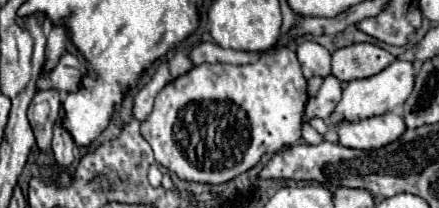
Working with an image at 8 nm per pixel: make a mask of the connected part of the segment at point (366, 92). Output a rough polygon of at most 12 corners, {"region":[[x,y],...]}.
{"region":[[391,63],[345,87],[331,123],[395,111],[411,95],[415,63]]}

